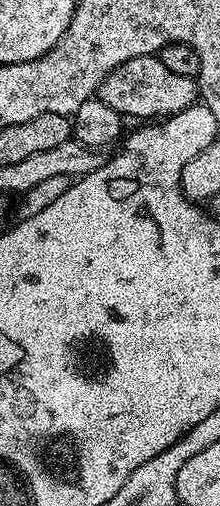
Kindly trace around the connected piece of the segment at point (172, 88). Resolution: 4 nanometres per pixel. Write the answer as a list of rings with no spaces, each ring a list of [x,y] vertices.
[[[157,55],[131,57],[131,61],[123,61],[97,87],[96,98],[103,100],[111,109],[115,109],[123,117],[129,115],[137,121],[157,121],[162,117],[177,115],[194,106],[199,99],[199,88],[196,79],[178,77],[163,65]]]

